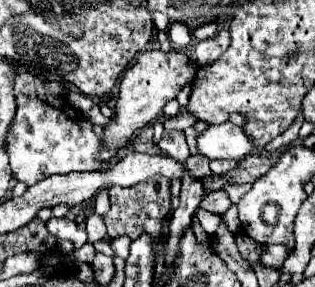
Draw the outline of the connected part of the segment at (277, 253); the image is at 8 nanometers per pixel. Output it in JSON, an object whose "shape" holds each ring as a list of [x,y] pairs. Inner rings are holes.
{"shape":[[[270,245],[265,248],[260,260],[265,265],[278,269],[292,252],[293,250],[290,250],[288,247],[283,245]]]}

